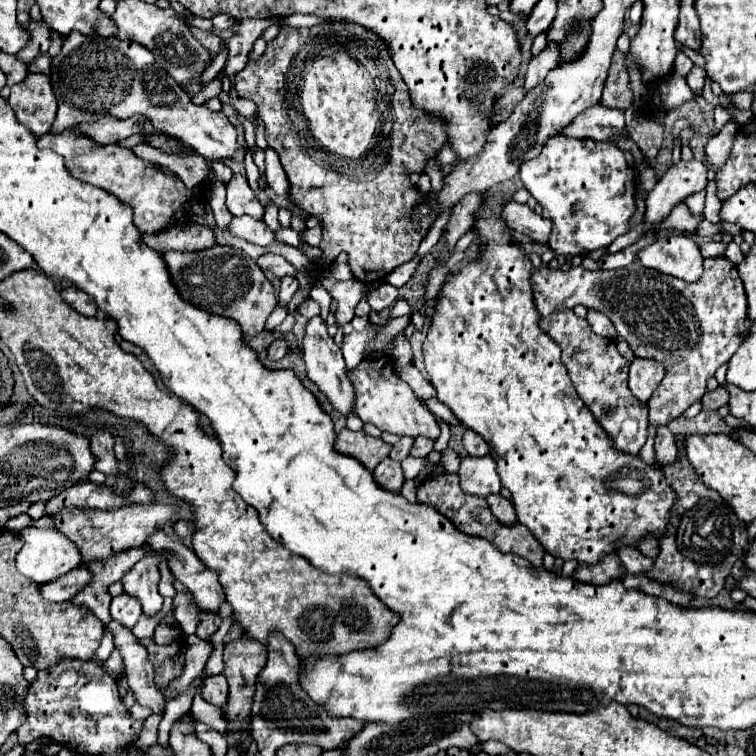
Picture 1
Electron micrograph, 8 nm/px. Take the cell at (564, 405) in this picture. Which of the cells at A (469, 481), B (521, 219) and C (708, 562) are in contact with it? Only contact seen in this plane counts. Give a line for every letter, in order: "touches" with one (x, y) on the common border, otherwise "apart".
A: touches (497, 470)
B: touches (504, 219)
C: touches (674, 496)

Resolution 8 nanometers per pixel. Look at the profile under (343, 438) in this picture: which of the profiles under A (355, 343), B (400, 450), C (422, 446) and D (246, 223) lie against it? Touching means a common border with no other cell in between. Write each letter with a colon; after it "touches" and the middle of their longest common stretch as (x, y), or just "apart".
A: apart
B: touches (387, 443)
C: apart
D: apart

